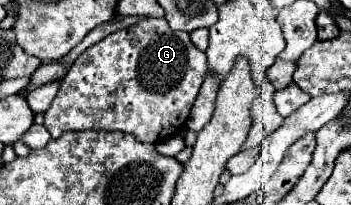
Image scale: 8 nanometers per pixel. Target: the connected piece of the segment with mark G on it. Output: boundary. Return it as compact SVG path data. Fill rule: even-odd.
M147 18L147 20L141 20L139 24L127 28L127 30L119 30L119 32L113 32L109 34L107 38L103 38L101 42L93 44L91 48L87 48L77 60L75 64L71 66L71 70L65 74L63 82L61 82L61 90L57 94L57 98L53 100L53 104L49 106L49 110L45 112L45 128L51 132L51 138L59 138L63 132L67 130L73 130L73 132L81 132L81 130L119 130L119 132L129 132L133 136L137 136L137 140L141 142L149 142L149 144L155 144L167 136L175 136L179 132L181 126L185 126L187 118L189 118L189 112L191 112L191 106L201 90L201 84L203 84L203 78L207 74L207 58L205 58L205 52L197 50L193 46L193 42L189 40L189 34L187 32L177 32L177 30L171 30L169 24L165 22L165 18Z

